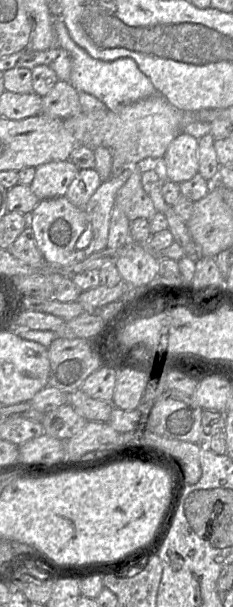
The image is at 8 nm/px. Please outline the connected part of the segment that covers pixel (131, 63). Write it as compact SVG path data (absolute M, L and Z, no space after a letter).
M54 18L54 30L57 46L68 52L72 62L70 84L79 92L83 91L100 100L109 111L157 94L150 79L140 71L136 62L129 57L118 58L114 61L103 61L92 58L80 48L70 37L67 28L60 18Z

